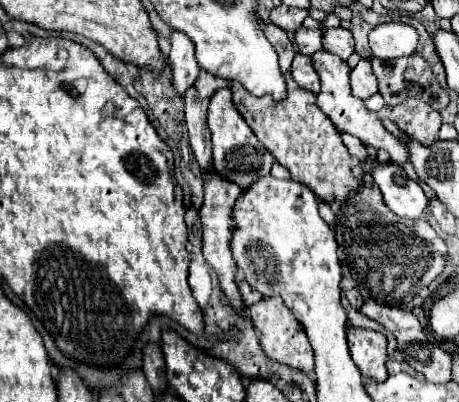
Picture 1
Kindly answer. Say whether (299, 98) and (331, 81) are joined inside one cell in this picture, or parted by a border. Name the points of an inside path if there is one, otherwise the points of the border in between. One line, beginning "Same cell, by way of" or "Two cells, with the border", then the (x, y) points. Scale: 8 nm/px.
Two cells, with the border (316, 95), (318, 108), (320, 108), (320, 110), (324, 112), (324, 114), (334, 123), (334, 126), (336, 126), (336, 128), (341, 133)

